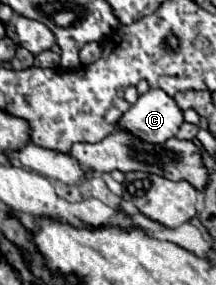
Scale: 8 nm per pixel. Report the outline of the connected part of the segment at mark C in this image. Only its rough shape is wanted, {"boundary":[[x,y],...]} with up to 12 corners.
{"boundary":[[147,90],[117,128],[163,144],[183,112],[163,90]]}

